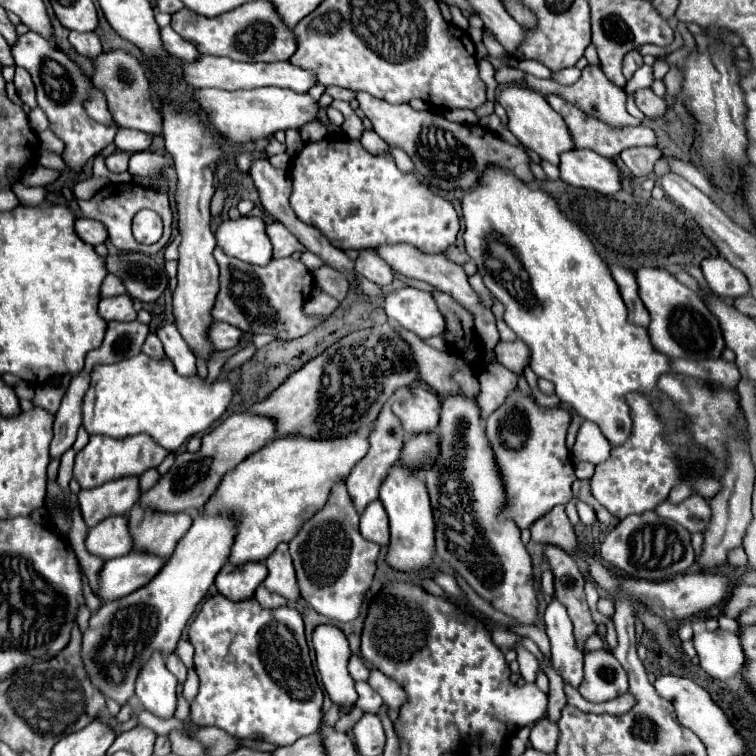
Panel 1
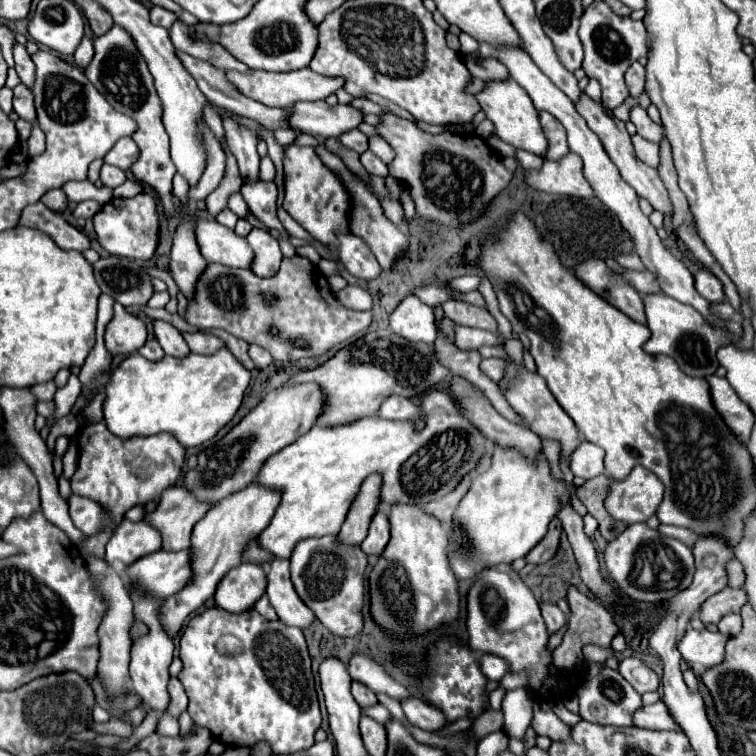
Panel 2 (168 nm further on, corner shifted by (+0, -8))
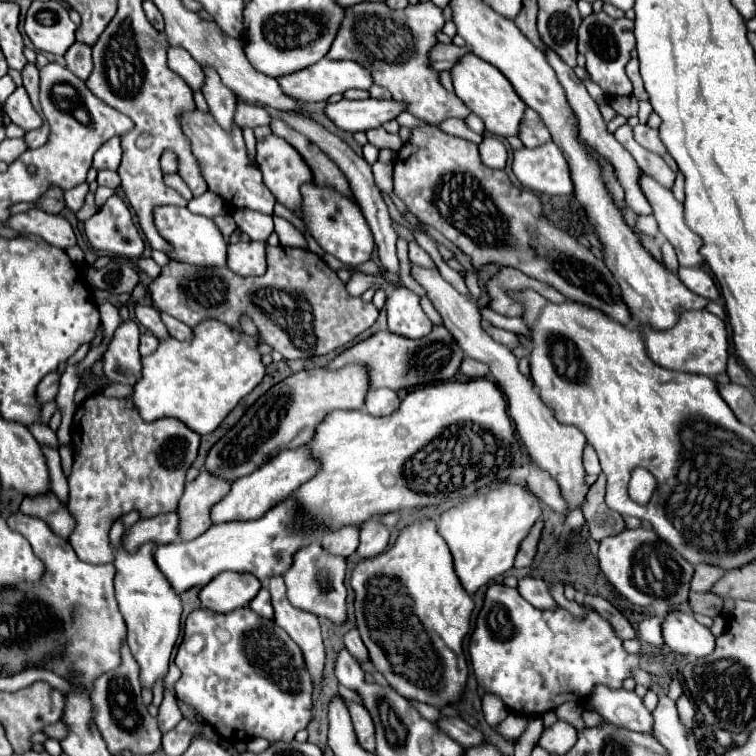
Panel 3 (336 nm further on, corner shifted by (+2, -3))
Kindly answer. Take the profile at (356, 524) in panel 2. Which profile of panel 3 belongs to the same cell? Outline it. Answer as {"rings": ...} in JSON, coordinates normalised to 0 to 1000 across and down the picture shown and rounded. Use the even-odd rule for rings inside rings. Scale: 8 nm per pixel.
{"rings":[[[452,697],[439,705],[426,708],[426,724],[431,724],[442,734],[463,737],[476,718],[476,700],[474,697]]]}

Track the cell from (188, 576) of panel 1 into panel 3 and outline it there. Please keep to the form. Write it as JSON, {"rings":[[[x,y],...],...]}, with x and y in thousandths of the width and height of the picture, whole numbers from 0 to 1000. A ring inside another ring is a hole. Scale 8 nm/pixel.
{"rings":[[[394,591],[389,597],[373,597],[373,602],[357,607],[352,618],[336,623],[336,628],[325,628],[325,634],[315,634],[315,639],[307,639],[304,652],[278,673],[278,687],[280,692],[344,687],[352,676],[378,663],[386,655],[386,649],[394,647],[399,639],[405,639],[415,626],[418,626],[418,612],[410,607],[405,591]]]}

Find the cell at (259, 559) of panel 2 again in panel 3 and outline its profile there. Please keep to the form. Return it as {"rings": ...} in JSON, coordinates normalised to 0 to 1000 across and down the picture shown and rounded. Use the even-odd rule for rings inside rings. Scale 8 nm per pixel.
{"rings":[[[384,657],[339,689],[280,694],[272,705],[254,716],[212,721],[204,729],[204,742],[235,787],[254,776],[270,776],[294,755],[325,755],[339,761],[352,774],[352,766],[373,761],[378,750],[384,750],[386,734],[394,724],[402,724],[423,710],[423,705],[384,705],[381,694],[389,689],[394,689],[394,676],[389,660]]]}

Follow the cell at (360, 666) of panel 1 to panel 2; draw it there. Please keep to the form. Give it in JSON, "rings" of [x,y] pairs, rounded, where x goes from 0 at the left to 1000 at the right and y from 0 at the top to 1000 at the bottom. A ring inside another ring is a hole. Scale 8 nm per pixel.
{"rings":[[[468,865],[463,870],[460,878],[460,889],[466,894],[466,899],[474,899],[479,905],[484,905],[492,915],[508,915],[524,926],[537,926],[542,918],[542,913],[537,907],[532,907],[529,902],[524,902],[505,878],[500,878],[495,870],[489,870],[487,865]]]}

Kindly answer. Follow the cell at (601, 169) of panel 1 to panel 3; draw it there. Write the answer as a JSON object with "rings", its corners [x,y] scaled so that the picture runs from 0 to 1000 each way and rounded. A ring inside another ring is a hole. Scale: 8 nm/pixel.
{"rings":[[[730,187],[709,197],[693,194],[688,200],[680,200],[680,231],[696,250],[712,255],[759,255],[751,213],[746,210],[741,194]]]}

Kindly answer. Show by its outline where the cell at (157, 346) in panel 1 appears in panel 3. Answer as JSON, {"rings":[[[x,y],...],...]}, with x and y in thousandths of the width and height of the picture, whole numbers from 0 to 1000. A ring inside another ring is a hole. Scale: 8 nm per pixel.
{"rings":[[[188,443],[188,451],[185,451],[185,467],[188,470],[204,467],[206,459],[209,459],[209,448],[204,443]]]}

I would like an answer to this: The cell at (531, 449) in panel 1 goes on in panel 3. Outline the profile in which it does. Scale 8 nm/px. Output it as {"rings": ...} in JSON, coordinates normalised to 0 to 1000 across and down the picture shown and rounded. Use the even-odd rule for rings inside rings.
{"rings":[[[672,636],[656,642],[656,647],[648,647],[640,655],[616,657],[611,665],[585,679],[579,702],[601,737],[601,755],[619,784],[627,784],[632,776],[646,774],[659,761],[677,753],[685,724],[714,679],[712,657],[696,644]]]}

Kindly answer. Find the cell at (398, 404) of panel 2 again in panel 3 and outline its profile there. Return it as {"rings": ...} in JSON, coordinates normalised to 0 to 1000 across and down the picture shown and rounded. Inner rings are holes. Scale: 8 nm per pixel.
{"rings":[[[497,515],[487,517],[484,522],[484,538],[489,549],[519,549],[529,538],[529,525],[519,515]]]}

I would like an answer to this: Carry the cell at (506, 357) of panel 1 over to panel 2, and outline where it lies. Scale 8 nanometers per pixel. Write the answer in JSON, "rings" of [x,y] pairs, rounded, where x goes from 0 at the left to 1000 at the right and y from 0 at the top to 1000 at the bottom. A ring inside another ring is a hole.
{"rings":[[[648,474],[648,476],[638,476],[635,479],[635,489],[653,505],[661,505],[664,503],[664,495],[667,495],[667,487],[669,481],[664,476],[656,476],[656,474]]]}

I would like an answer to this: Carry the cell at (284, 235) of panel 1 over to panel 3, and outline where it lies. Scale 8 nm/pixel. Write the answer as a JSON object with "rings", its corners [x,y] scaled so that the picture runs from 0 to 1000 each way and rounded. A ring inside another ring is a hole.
{"rings":[[[352,319],[310,321],[302,327],[302,353],[315,364],[352,361]]]}

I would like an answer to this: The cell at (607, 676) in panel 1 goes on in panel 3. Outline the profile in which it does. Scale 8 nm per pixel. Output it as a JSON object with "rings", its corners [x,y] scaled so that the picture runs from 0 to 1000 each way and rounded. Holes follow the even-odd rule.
{"rings":[[[788,906],[775,925],[775,933],[783,935],[783,940],[788,940],[791,946],[796,946],[802,956],[833,967],[860,970],[862,946],[852,935],[841,914],[831,914],[825,909],[810,911],[804,906]]]}

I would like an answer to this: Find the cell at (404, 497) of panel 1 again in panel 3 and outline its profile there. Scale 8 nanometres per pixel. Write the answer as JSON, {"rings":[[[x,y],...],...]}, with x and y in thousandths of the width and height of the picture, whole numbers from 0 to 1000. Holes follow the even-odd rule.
{"rings":[[[556,687],[537,694],[513,729],[476,742],[463,763],[463,774],[471,784],[471,824],[476,843],[489,861],[489,874],[532,922],[550,925],[579,938],[611,922],[619,896],[611,848],[622,832],[622,811],[627,806],[622,787],[601,761],[595,729],[590,726],[593,724],[579,705],[577,689]]]}

